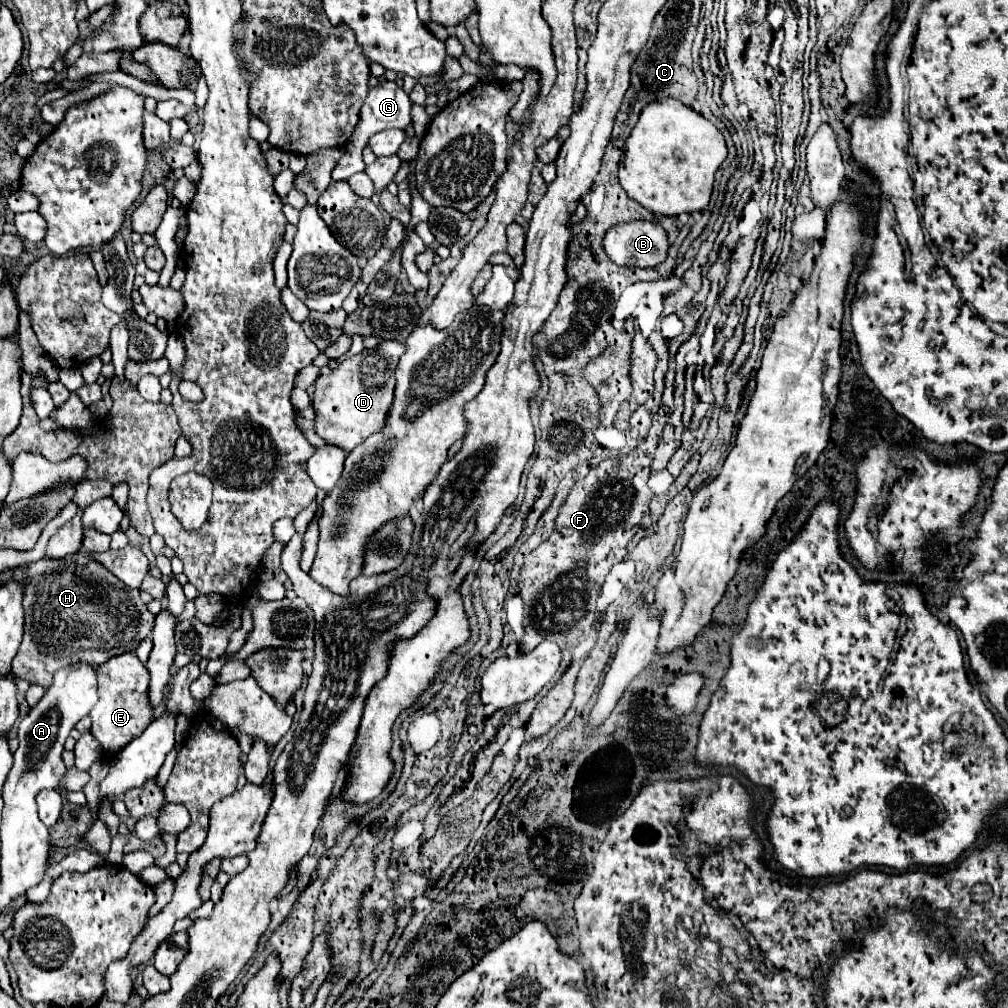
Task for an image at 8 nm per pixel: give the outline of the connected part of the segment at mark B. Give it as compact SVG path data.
M647 220L615 224L603 236L603 250L617 266L653 268L667 258L667 248L667 232Z

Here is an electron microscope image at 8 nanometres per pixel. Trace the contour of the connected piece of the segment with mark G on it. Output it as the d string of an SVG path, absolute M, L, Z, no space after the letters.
M383 82L379 86L375 86L373 90L369 90L367 94L367 100L361 108L361 114L359 114L359 121L355 132L351 134L351 140L347 142L347 152L341 156L341 160L337 162L335 170L333 170L333 182L339 182L339 180L349 180L351 174L357 174L365 170L365 163L361 158L361 152L367 144L367 140L381 132L381 130L389 130L389 128L401 128L405 130L409 124L411 124L411 102L409 102L409 94L399 88L395 82Z

